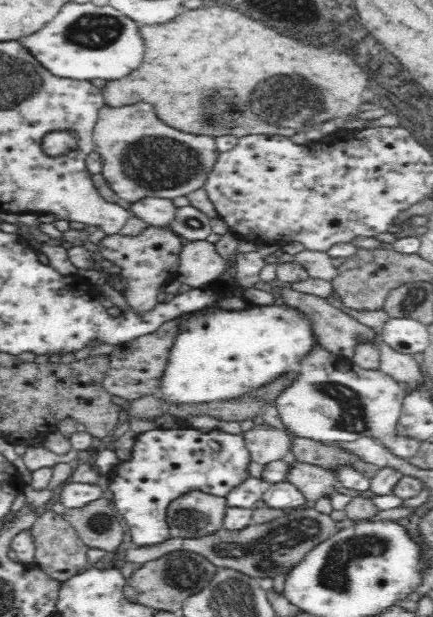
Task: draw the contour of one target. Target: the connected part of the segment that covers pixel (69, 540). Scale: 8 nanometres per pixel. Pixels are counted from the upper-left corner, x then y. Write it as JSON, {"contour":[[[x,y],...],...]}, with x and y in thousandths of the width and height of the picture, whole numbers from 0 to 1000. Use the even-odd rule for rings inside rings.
{"contour":[[[92,828],[81,848],[69,856],[72,869],[79,875],[81,895],[76,895],[76,911],[88,924],[122,942],[145,945],[159,937],[176,934],[206,919],[201,908],[201,885],[173,864],[173,857],[145,836],[127,833],[122,828]]]}

